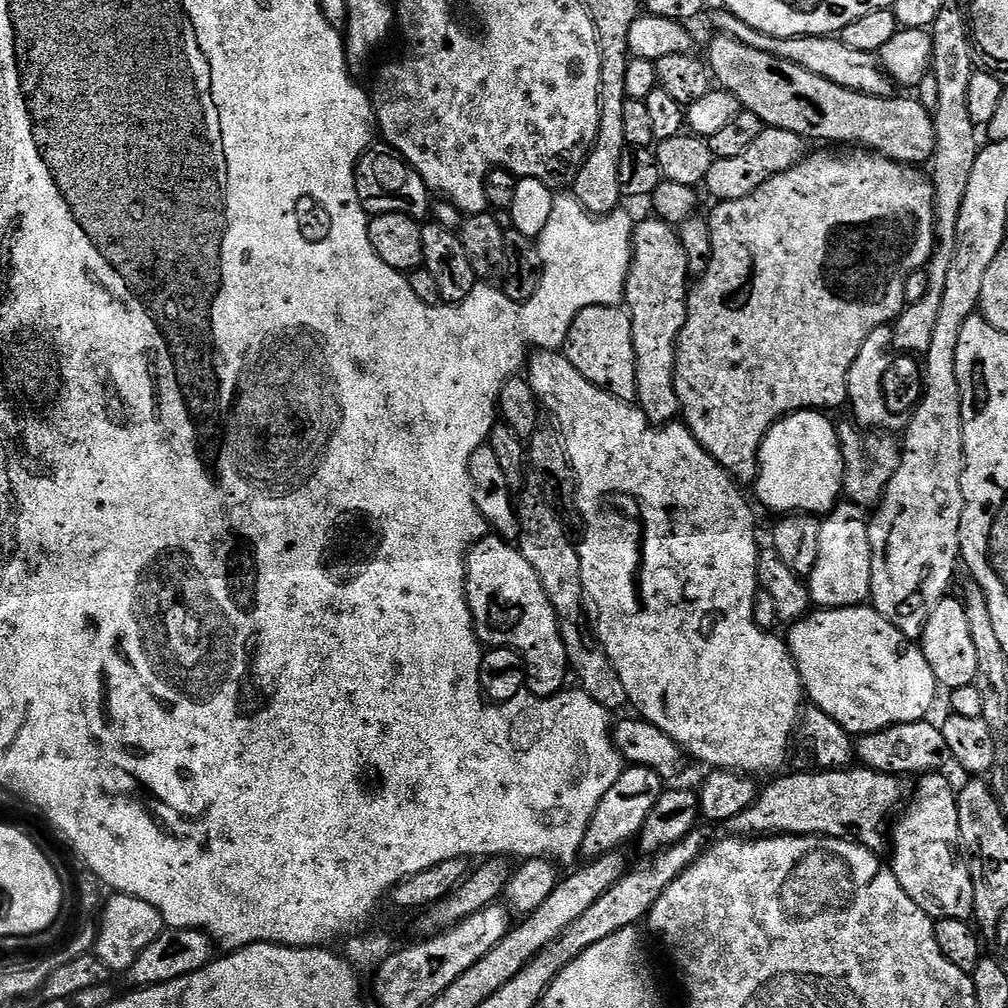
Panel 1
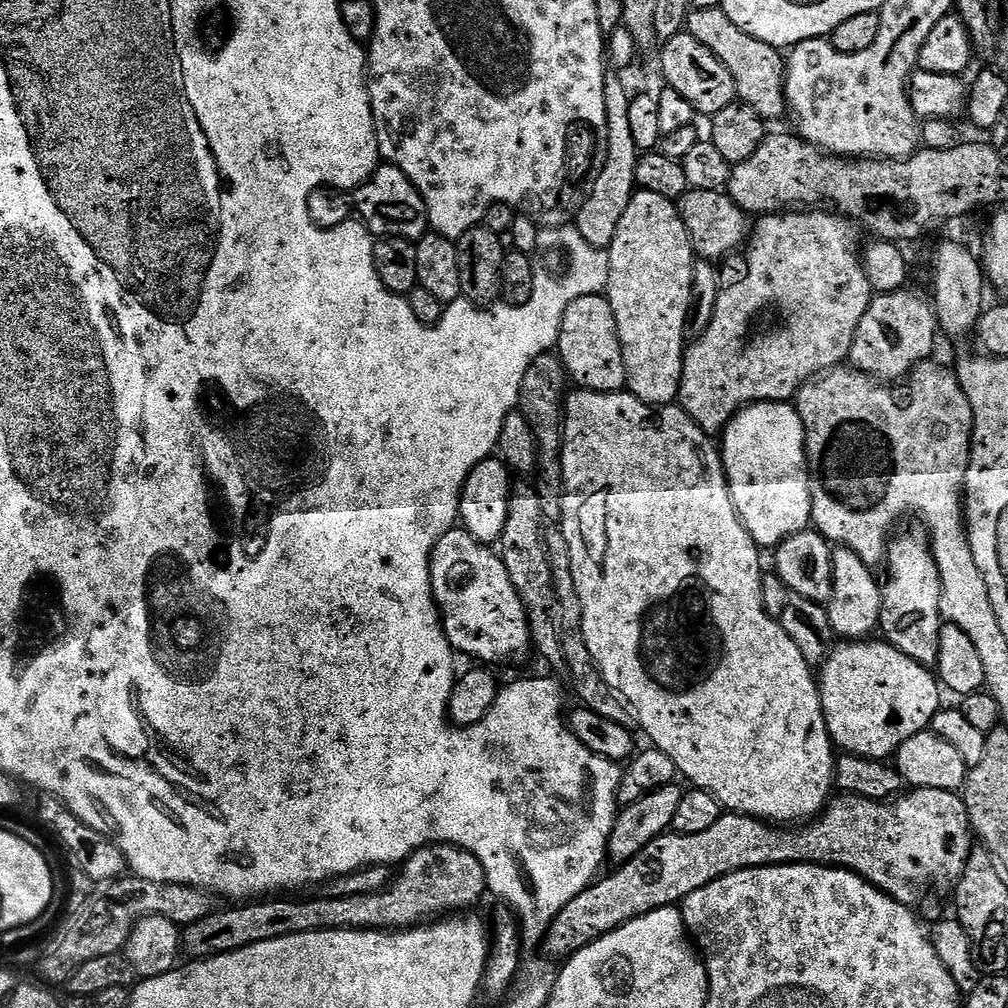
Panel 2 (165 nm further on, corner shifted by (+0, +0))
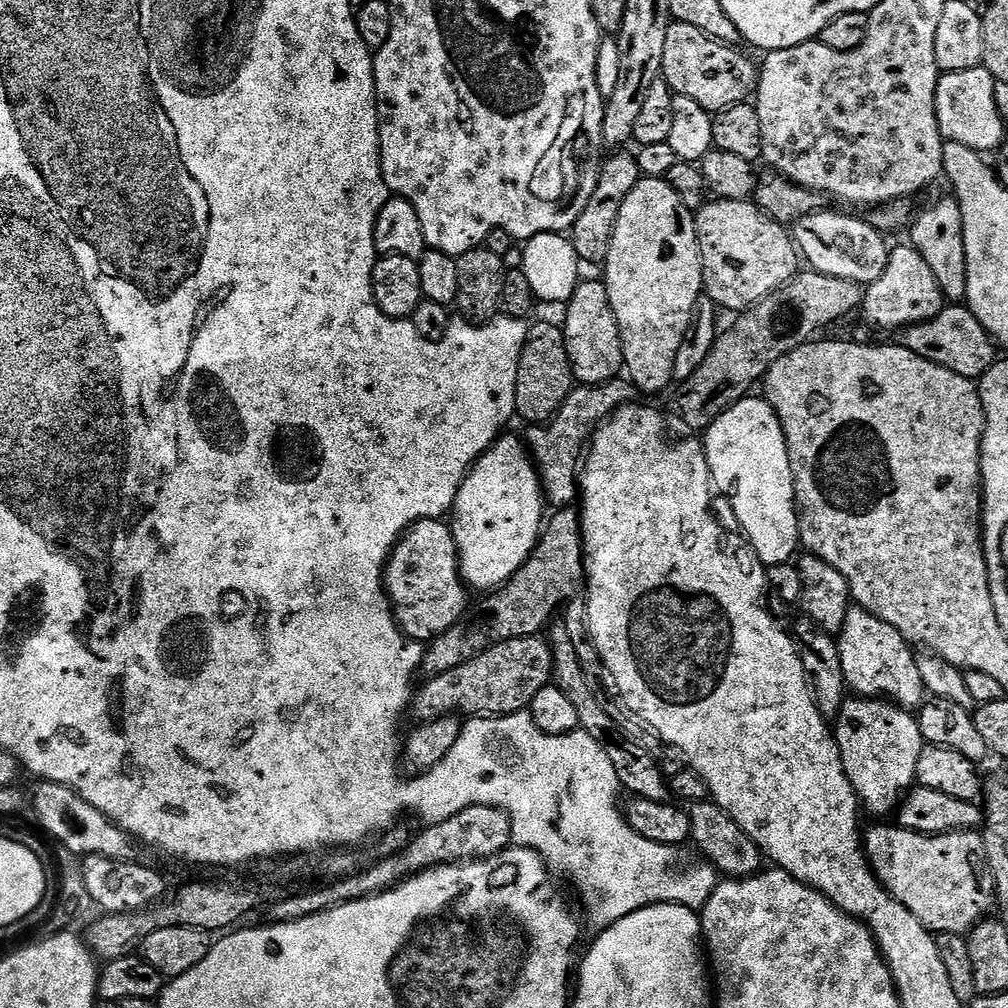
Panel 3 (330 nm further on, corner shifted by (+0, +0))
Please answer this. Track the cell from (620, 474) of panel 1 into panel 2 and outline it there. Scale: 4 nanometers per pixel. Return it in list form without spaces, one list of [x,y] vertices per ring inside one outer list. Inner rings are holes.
[[[572,390],[567,393],[564,401],[564,445],[560,451],[560,465],[562,466],[562,474],[564,475],[564,501],[562,502],[562,514],[558,521],[558,527],[564,533],[566,538],[566,546],[570,546],[570,570],[574,574],[574,582],[576,583],[576,593],[580,599],[582,606],[582,622],[580,623],[580,632],[584,636],[586,646],[590,650],[592,660],[596,663],[600,673],[606,678],[606,682],[610,686],[614,686],[617,696],[621,697],[625,704],[632,709],[634,713],[635,723],[640,724],[640,728],[646,735],[652,739],[651,747],[663,754],[668,754],[677,773],[681,777],[685,776],[689,780],[692,788],[701,788],[704,792],[714,794],[716,801],[720,803],[721,809],[730,812],[741,812],[747,816],[753,816],[759,820],[767,820],[769,824],[777,826],[800,826],[805,822],[811,822],[828,807],[830,797],[834,792],[836,782],[836,757],[832,742],[832,735],[828,732],[826,726],[826,718],[822,710],[822,702],[820,701],[820,686],[817,677],[814,675],[814,669],[808,665],[806,658],[802,658],[798,646],[794,646],[794,642],[790,642],[790,634],[786,634],[786,630],[780,625],[779,619],[770,614],[766,614],[764,603],[762,602],[762,567],[760,568],[761,549],[757,548],[754,538],[750,538],[750,534],[746,530],[744,521],[741,520],[738,510],[732,501],[732,495],[728,489],[728,479],[724,473],[724,457],[721,449],[718,447],[709,433],[703,432],[699,426],[684,412],[679,406],[669,406],[666,408],[654,408],[651,404],[644,404],[639,398],[632,395],[631,392],[625,390],[622,392],[586,392],[583,390]]]

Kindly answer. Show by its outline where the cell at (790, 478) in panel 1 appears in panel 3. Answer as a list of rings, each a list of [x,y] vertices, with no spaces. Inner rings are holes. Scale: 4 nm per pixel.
[[[749,394],[734,406],[727,408],[706,429],[702,443],[708,463],[708,475],[712,478],[715,491],[719,495],[721,492],[722,495],[728,496],[728,504],[732,507],[737,522],[740,523],[739,531],[755,550],[756,557],[765,566],[789,563],[797,555],[796,548],[801,547],[800,513],[796,511],[796,487],[784,437],[784,427],[780,425],[776,411],[771,408],[767,400],[759,395]]]

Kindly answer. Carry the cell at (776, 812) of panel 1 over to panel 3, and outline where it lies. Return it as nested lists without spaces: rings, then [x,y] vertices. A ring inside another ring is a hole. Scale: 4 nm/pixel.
[[[876,822],[872,829],[865,831],[862,836],[864,855],[868,864],[878,878],[880,885],[892,895],[895,900],[902,902],[922,926],[926,926],[933,934],[945,932],[955,936],[964,936],[971,932],[974,925],[993,911],[996,895],[996,881],[988,868],[988,859],[984,849],[984,838],[979,831],[947,832],[937,836],[923,836],[899,826],[891,828],[888,822]]]

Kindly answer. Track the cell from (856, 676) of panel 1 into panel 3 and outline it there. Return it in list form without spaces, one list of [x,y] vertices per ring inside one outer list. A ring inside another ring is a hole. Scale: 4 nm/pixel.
[[[879,698],[845,699],[840,712],[834,717],[836,745],[846,770],[846,778],[856,792],[856,799],[872,818],[888,818],[899,808],[904,793],[916,784],[918,754],[922,754],[925,743],[919,719],[909,709]]]

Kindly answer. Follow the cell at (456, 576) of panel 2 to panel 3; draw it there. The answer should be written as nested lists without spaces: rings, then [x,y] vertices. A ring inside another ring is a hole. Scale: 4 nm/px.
[[[443,519],[420,520],[417,524],[411,524],[396,541],[384,566],[384,591],[388,593],[388,600],[392,603],[392,614],[396,617],[401,632],[412,640],[431,641],[432,637],[441,636],[443,632],[460,623],[470,608],[470,592],[462,583],[452,529]]]

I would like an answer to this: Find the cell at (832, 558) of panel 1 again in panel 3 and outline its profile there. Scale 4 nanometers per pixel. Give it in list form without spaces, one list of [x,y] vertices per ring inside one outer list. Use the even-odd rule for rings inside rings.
[[[853,606],[848,609],[846,622],[838,633],[842,674],[845,685],[852,688],[857,697],[879,698],[909,710],[919,709],[925,703],[922,674],[918,674],[917,653],[913,645],[890,622],[882,622],[866,609]]]

